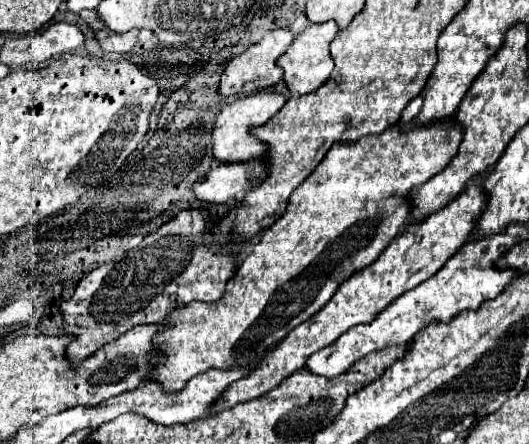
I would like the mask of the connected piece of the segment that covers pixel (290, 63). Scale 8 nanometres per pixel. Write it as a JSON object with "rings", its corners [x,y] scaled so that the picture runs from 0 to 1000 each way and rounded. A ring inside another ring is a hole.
{"rings":[[[629,45],[611,54],[584,54],[543,108],[543,117],[524,135],[524,149],[535,158],[535,185],[550,212],[584,212],[607,185],[614,185],[629,158],[629,131],[622,126],[622,99],[637,81],[637,54]]]}

